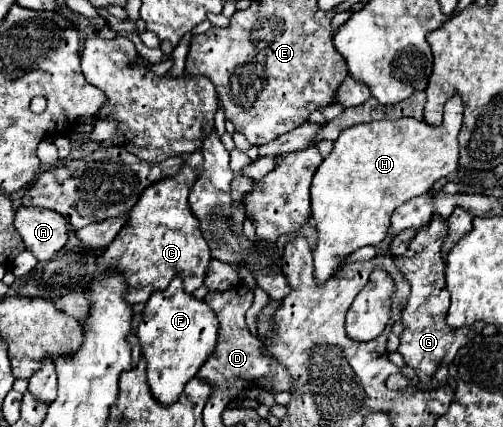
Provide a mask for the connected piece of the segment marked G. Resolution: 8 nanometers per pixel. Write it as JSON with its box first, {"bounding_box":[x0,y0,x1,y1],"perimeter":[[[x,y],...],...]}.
{"bounding_box":[393,216,483,390],"perimeter":[[[439,216],[431,220],[425,228],[417,230],[417,236],[409,242],[409,248],[401,256],[393,256],[397,268],[411,284],[409,300],[401,310],[403,334],[399,336],[397,352],[403,356],[405,364],[417,370],[419,388],[435,390],[447,382],[447,368],[453,362],[459,348],[463,348],[475,334],[483,330],[483,322],[475,322],[473,326],[453,330],[445,324],[445,316],[449,310],[449,292],[445,290],[445,264],[441,260],[441,244],[447,236],[447,222]]]}

